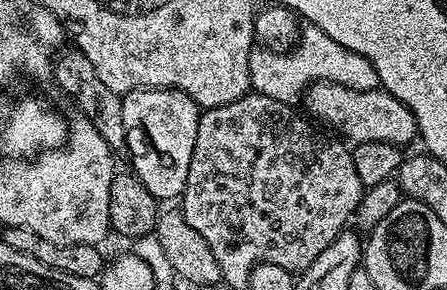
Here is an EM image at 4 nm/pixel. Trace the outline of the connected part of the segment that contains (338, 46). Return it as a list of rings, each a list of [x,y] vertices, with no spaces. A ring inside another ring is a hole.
[[[310,24],[299,30],[296,44],[287,51],[277,51],[272,47],[253,48],[250,79],[255,92],[289,103],[299,102],[313,81],[333,81],[338,85],[349,85],[351,89],[381,88],[378,71],[374,71],[370,59],[342,47],[342,43],[334,43],[326,31]]]

